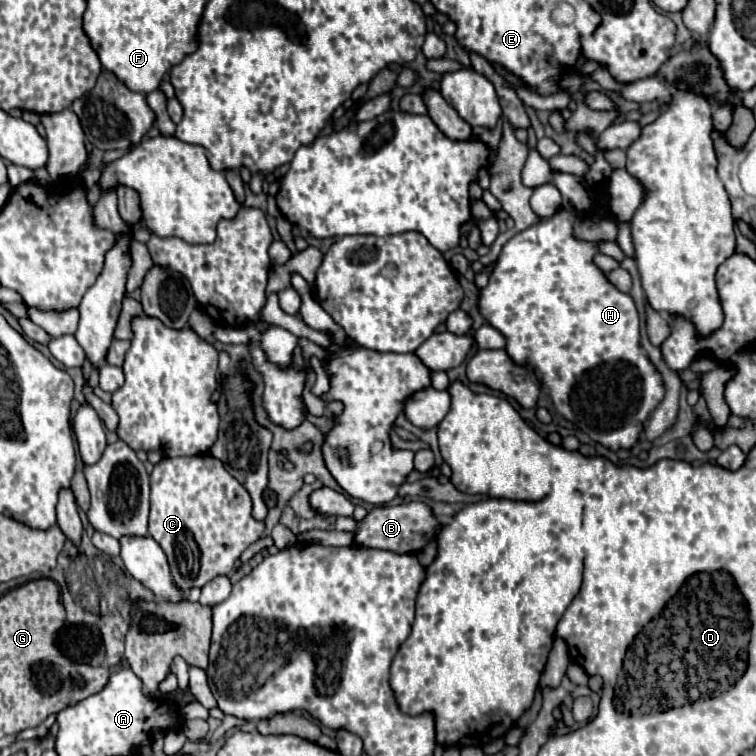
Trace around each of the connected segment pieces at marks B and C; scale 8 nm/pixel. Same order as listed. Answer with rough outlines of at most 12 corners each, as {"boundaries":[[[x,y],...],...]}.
{"boundaries":[[[427,504],[379,506],[367,518],[337,516],[355,544],[421,550],[441,524]],[[211,454],[151,472],[149,534],[189,594],[261,538]]]}

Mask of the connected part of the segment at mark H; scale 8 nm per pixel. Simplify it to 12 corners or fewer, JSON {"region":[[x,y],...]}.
{"region":[[561,210],[479,308],[555,410],[631,448],[665,390],[639,316]]}

